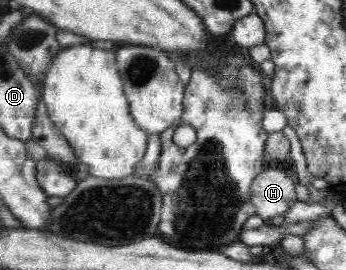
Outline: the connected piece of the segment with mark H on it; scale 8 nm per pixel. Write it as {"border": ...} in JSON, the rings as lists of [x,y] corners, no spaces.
{"border":[[[265,168],[253,180],[250,191],[256,215],[266,222],[285,214],[298,201],[293,179],[281,169]]]}

